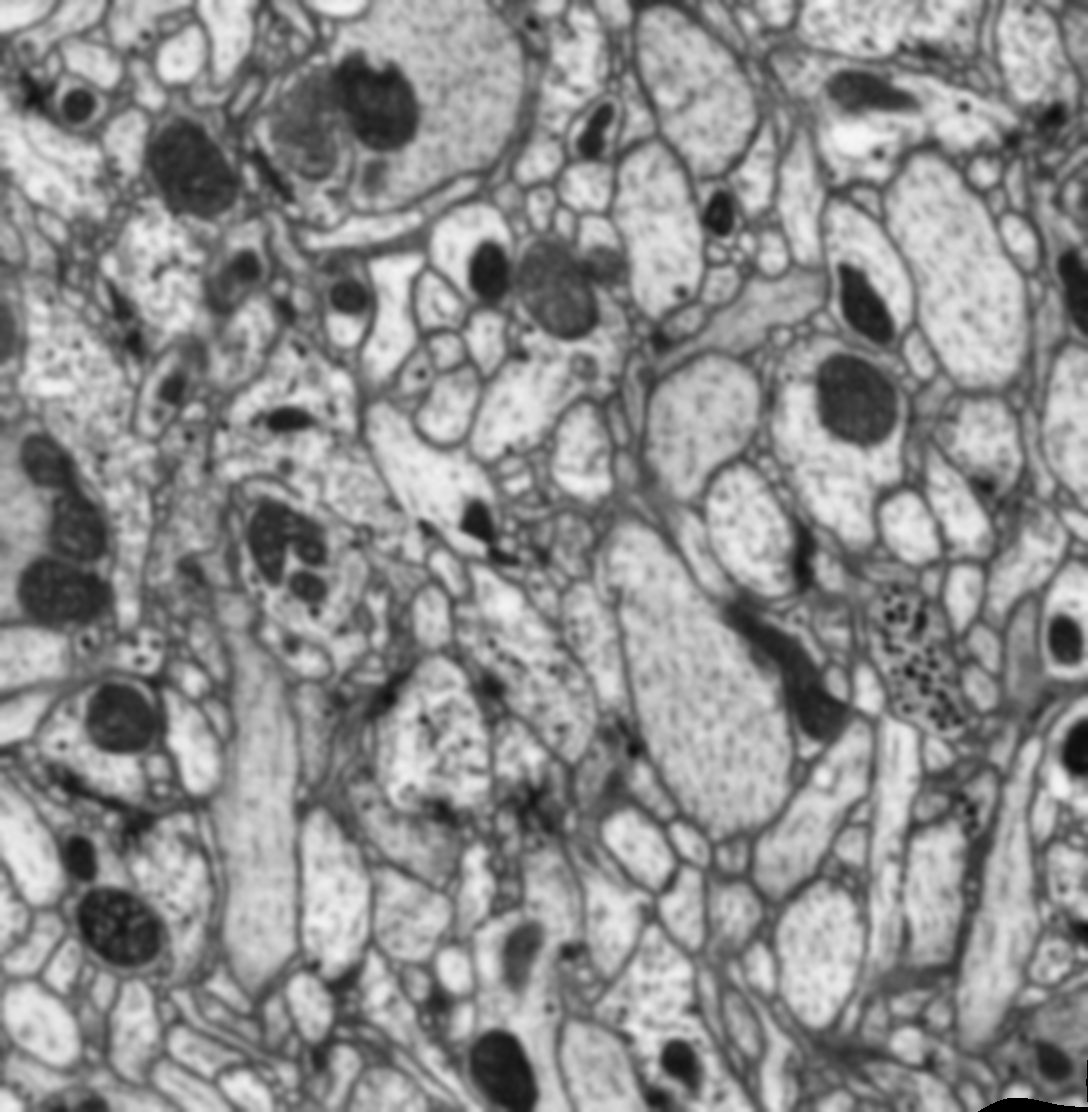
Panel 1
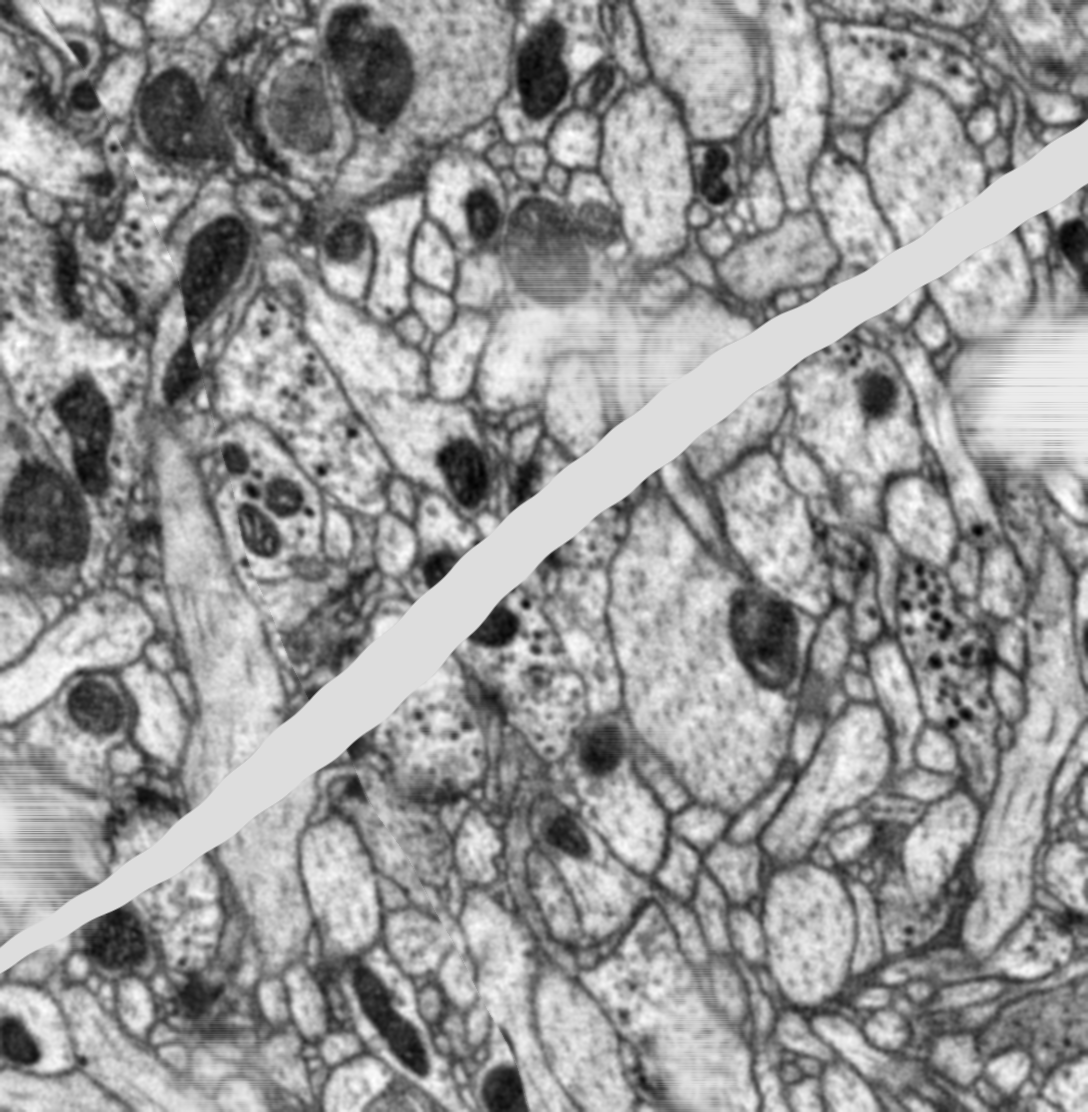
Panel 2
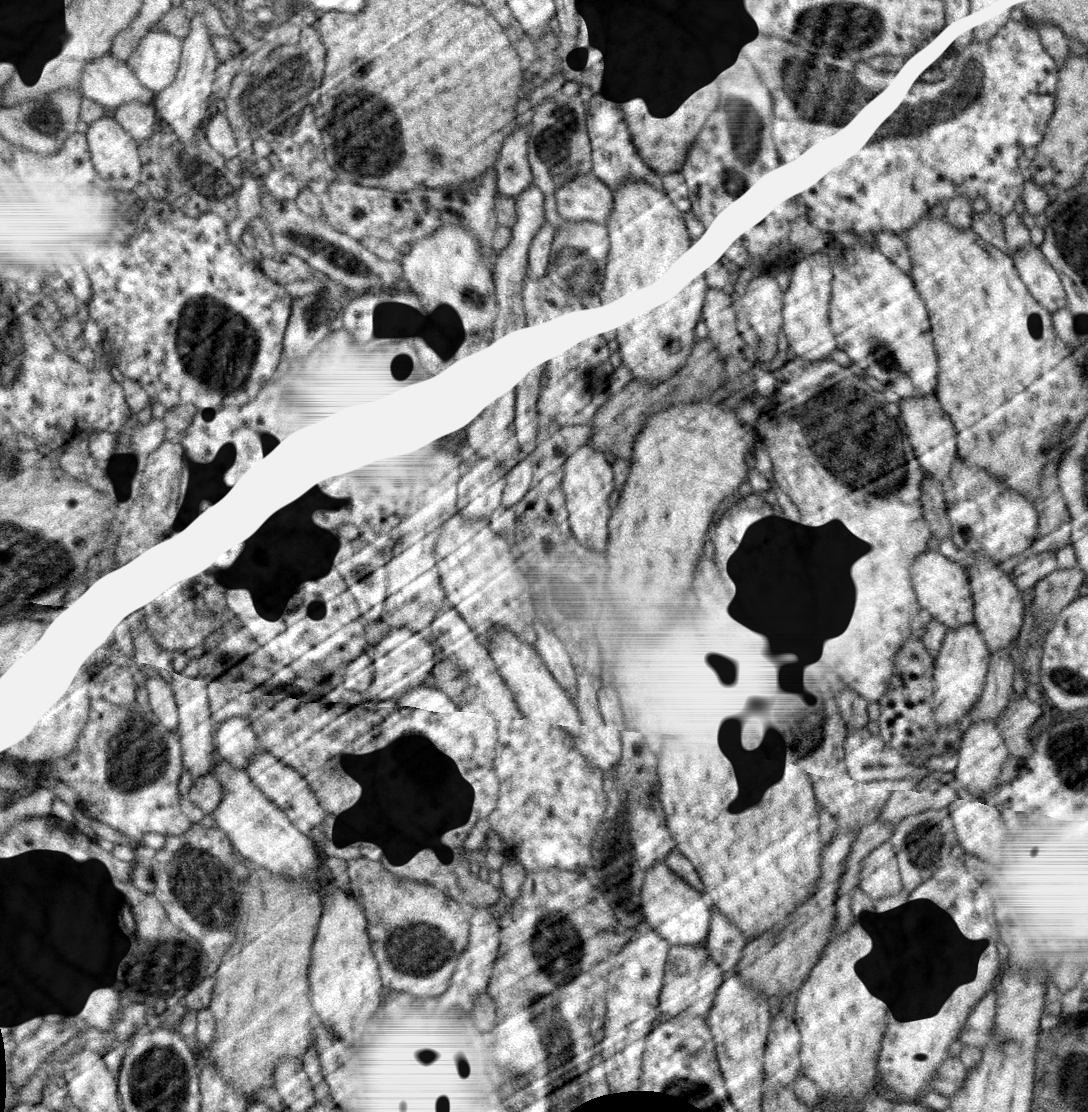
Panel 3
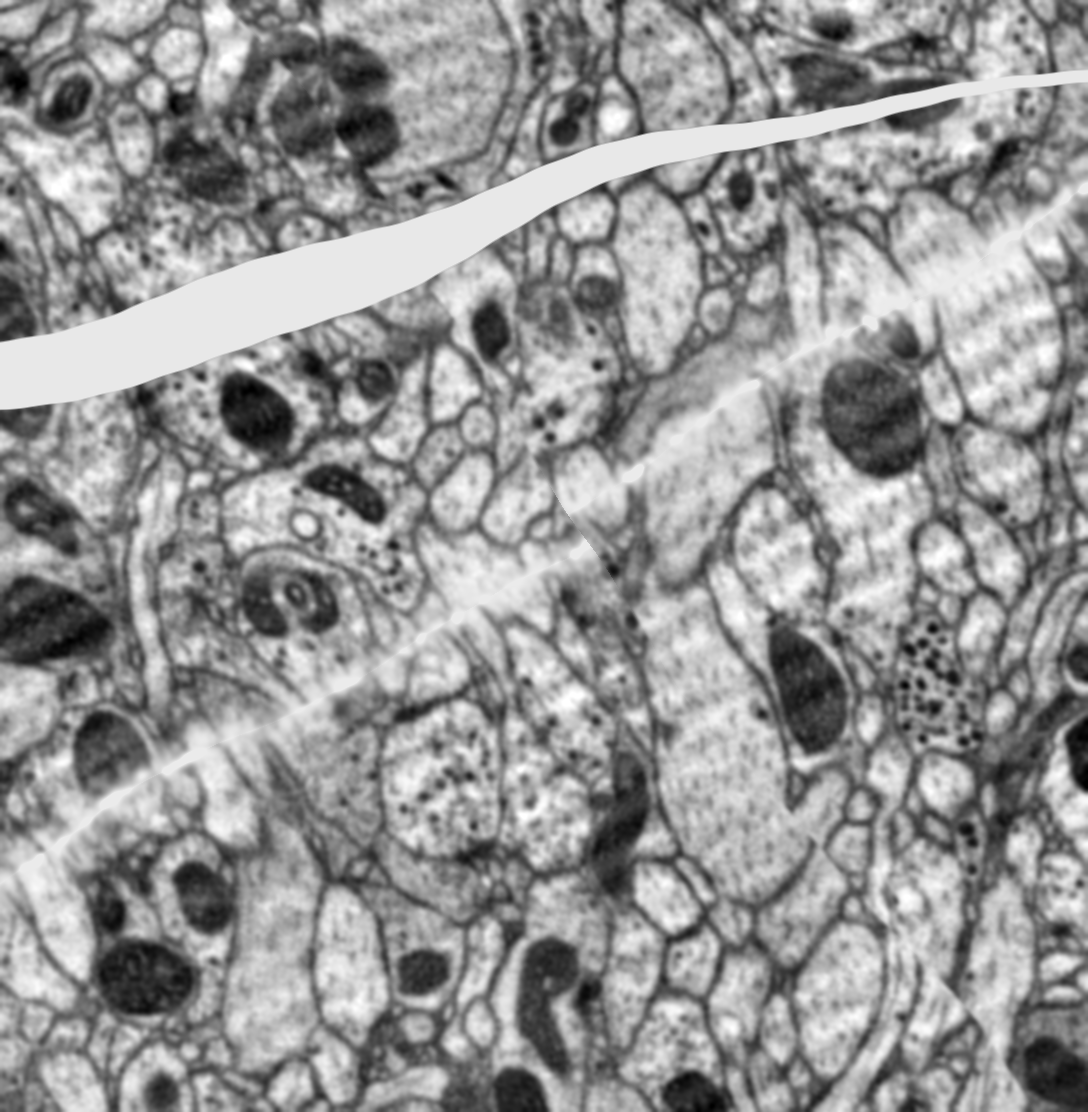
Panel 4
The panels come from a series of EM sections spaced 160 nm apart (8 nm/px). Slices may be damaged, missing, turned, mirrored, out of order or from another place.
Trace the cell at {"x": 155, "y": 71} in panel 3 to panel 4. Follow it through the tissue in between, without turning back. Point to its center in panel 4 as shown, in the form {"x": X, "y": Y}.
{"x": 177, "y": 54}

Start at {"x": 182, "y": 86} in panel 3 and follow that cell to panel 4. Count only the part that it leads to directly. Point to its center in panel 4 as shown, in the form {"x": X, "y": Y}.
{"x": 227, "y": 22}

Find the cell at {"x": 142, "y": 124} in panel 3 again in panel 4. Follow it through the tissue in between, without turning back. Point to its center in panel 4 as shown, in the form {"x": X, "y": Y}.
{"x": 153, "y": 93}

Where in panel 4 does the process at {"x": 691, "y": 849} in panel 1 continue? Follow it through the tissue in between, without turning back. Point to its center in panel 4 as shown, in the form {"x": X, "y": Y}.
{"x": 703, "y": 891}

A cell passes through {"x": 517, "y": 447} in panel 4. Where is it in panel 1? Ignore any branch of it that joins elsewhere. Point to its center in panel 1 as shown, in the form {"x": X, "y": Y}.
{"x": 485, "y": 336}

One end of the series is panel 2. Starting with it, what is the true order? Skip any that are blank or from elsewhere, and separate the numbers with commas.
2, 1, 4, 3

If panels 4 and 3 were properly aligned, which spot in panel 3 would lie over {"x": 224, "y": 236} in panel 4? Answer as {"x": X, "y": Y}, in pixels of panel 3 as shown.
{"x": 204, "y": 232}

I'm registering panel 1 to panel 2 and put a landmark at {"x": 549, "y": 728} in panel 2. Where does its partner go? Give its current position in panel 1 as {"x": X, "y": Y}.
{"x": 554, "y": 729}

